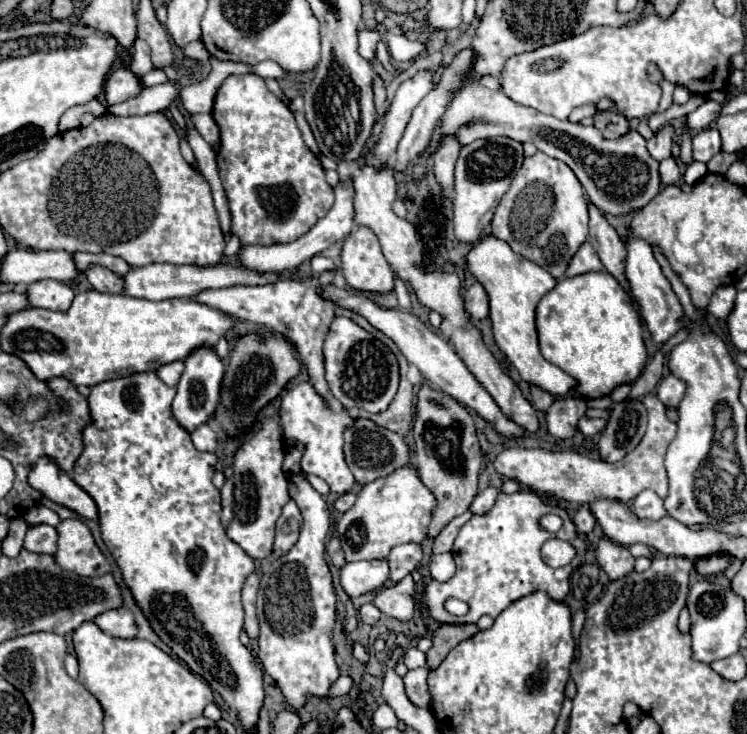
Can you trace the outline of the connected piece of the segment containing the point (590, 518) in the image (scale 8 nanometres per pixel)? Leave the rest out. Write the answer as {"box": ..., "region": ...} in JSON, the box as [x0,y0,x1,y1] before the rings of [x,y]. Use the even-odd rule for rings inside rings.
{"box":[574,506,596,534],"region":[[[580,506],[576,516],[574,516],[574,524],[576,524],[580,534],[588,534],[596,526],[596,518],[594,518],[594,514],[592,514],[592,510],[588,506]]]}

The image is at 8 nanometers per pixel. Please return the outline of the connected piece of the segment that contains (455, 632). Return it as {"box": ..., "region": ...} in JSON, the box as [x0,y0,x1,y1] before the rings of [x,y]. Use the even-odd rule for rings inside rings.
{"box":[426,624,478,670],"region":[[[442,624],[432,636],[434,642],[432,648],[426,652],[428,666],[434,670],[456,644],[472,638],[476,632],[478,632],[476,624]]]}

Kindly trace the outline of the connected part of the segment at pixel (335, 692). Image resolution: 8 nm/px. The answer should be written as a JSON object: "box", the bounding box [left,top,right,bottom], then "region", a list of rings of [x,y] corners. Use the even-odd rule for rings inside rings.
{"box":[330,676,354,696],"region":[[[340,676],[338,682],[334,684],[334,688],[330,688],[330,696],[342,696],[342,694],[348,694],[354,686],[354,680],[350,676]]]}

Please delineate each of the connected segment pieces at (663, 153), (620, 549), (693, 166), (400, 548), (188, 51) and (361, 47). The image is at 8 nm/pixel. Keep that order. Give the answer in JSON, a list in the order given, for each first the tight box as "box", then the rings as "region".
[{"box":[648,124,674,160],"region":[[[666,124],[664,128],[660,128],[660,130],[648,140],[648,152],[650,152],[656,160],[664,160],[664,158],[670,156],[672,140],[674,140],[674,126],[672,126],[672,124]]]},{"box":[596,538,634,580],"region":[[[608,538],[598,540],[596,562],[608,574],[610,580],[616,580],[618,576],[624,576],[626,572],[634,570],[634,556],[628,552],[628,548]]]},{"box":[684,161,707,185],"region":[[[694,161],[686,169],[684,173],[684,181],[688,185],[694,185],[707,173],[707,166],[704,163]]]},{"box":[386,544,422,582],"region":[[[398,544],[390,550],[386,562],[390,566],[390,580],[400,582],[404,576],[408,576],[418,562],[422,560],[422,548],[420,544]]]},{"box":[182,40,210,66],"region":[[[200,40],[186,44],[182,50],[184,50],[184,56],[186,56],[186,58],[192,58],[192,60],[200,60],[204,66],[208,66],[208,60],[210,60],[210,52],[206,52],[206,48],[204,48],[204,44],[202,44]]]},{"box":[358,30,382,60],"region":[[[360,30],[358,32],[358,54],[366,60],[374,58],[376,44],[382,40],[382,34],[376,30]]]}]

